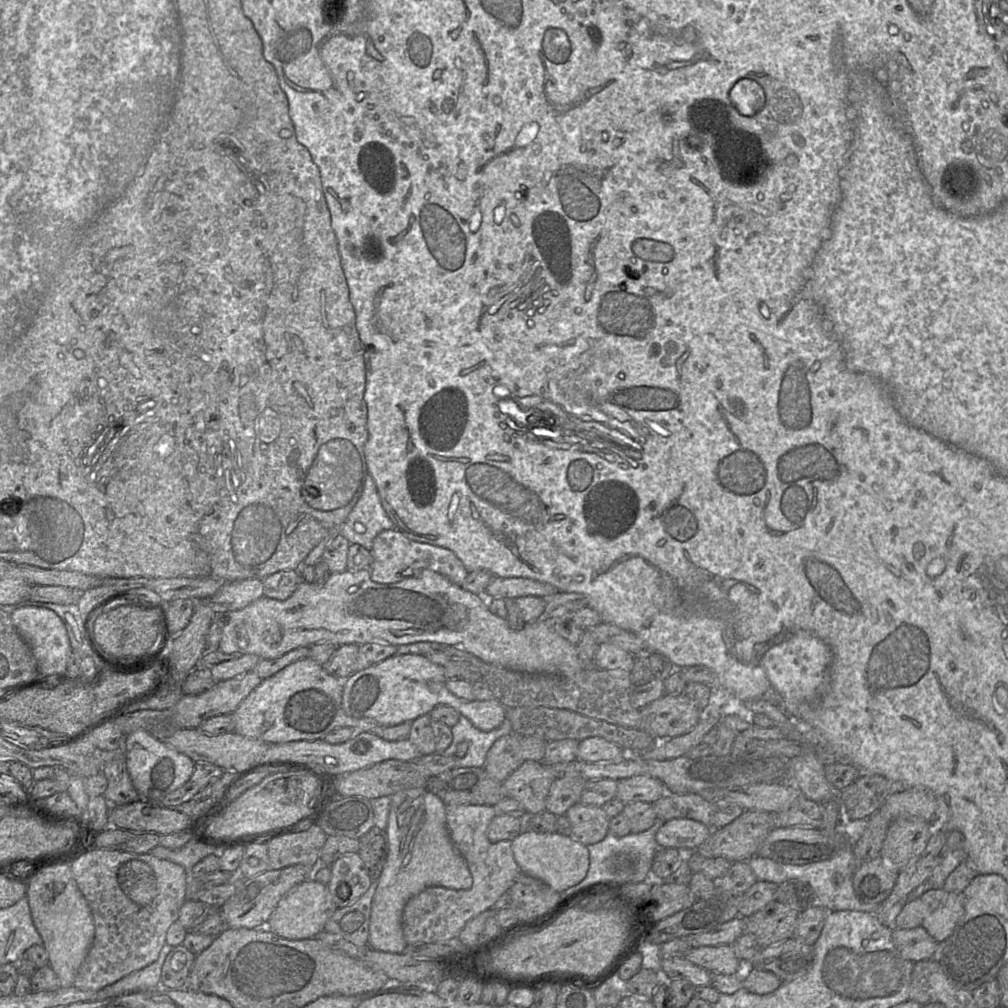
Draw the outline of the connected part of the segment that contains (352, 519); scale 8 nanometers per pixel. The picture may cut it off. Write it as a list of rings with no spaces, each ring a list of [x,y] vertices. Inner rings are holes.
[[[367,469],[362,495],[342,524],[339,534],[350,544],[371,550],[375,537],[395,525],[384,510],[375,481]]]

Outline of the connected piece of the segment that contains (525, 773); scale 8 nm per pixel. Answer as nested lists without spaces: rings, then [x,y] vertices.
[[[524,761],[502,782],[504,796],[519,801],[526,812],[537,814],[546,810],[546,799],[556,779],[550,764]]]

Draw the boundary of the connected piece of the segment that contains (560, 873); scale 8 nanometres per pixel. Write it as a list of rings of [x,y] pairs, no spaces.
[[[527,831],[511,841],[514,859],[522,873],[540,880],[556,892],[580,883],[589,869],[589,851],[587,847],[572,837],[554,833],[536,833]]]

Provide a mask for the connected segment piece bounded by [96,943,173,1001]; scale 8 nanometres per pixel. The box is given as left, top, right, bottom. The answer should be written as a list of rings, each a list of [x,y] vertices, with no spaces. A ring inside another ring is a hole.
[[[165,943],[155,962],[101,989],[96,993],[96,1001],[161,986],[162,966],[172,948],[172,946]]]

